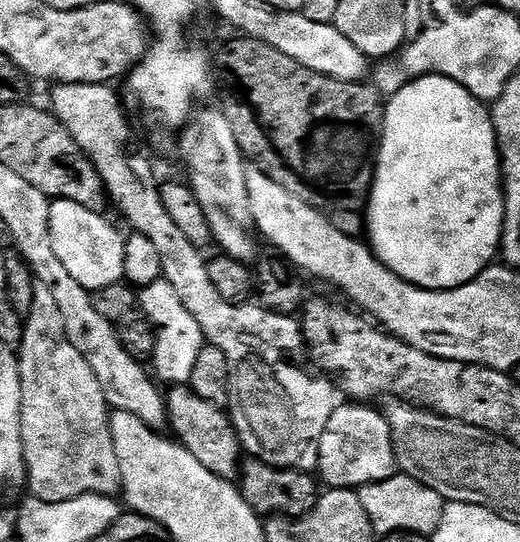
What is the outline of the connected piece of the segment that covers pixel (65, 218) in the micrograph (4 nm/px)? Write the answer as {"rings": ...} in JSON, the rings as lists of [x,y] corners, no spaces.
{"rings":[[[53,200],[50,207],[50,243],[54,243],[54,252],[70,276],[91,293],[119,284],[125,271],[125,238],[99,213],[73,201]]]}

